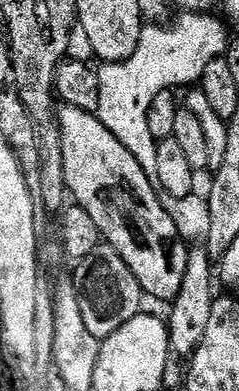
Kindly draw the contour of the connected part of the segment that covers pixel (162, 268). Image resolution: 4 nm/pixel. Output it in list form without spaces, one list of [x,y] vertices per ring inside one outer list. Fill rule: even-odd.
[[[63,104],[56,116],[64,153],[64,179],[69,196],[74,197],[73,200],[84,211],[88,211],[88,215],[92,215],[92,220],[102,233],[102,241],[115,249],[124,263],[128,263],[128,271],[136,275],[143,294],[147,298],[155,297],[158,301],[166,301],[165,303],[173,302],[180,283],[183,282],[188,245],[179,237],[178,228],[174,226],[167,206],[162,206],[163,198],[155,182],[146,174],[144,167],[140,167],[136,155],[132,155],[132,151],[128,151],[128,147],[124,147],[124,143],[120,143],[120,139],[116,139],[116,135],[112,135],[108,127],[104,127],[97,115]]]

